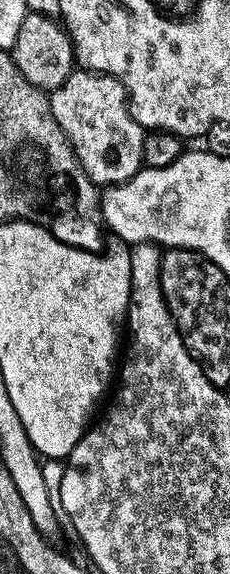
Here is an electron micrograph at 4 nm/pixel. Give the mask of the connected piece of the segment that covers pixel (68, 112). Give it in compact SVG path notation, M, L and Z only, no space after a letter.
M85 67L66 73L64 83L49 94L52 115L74 149L83 173L95 186L119 185L143 168L146 133L130 113L126 88L114 77L99 75Z

